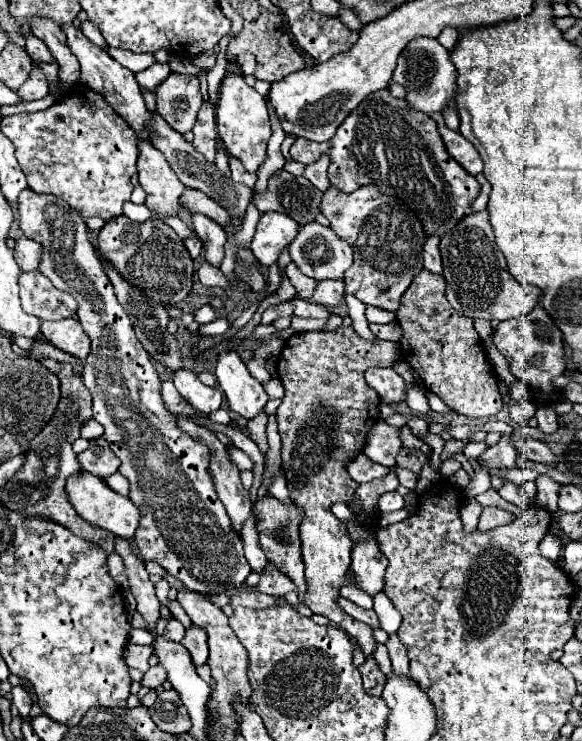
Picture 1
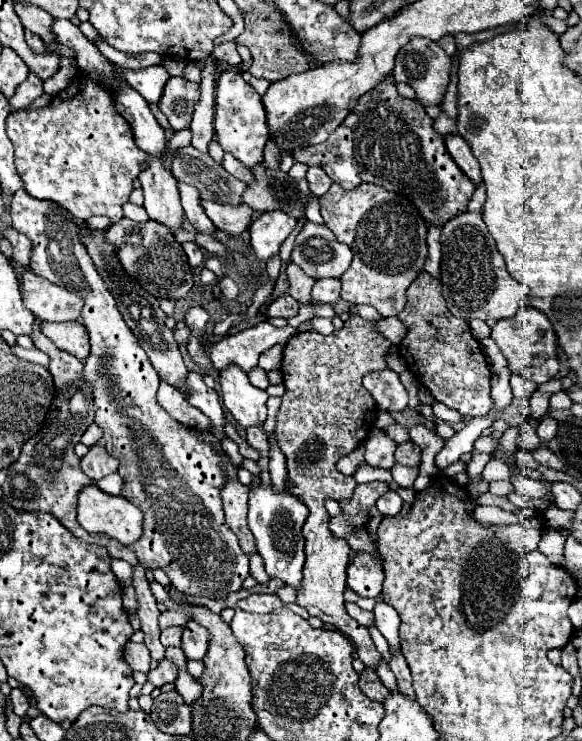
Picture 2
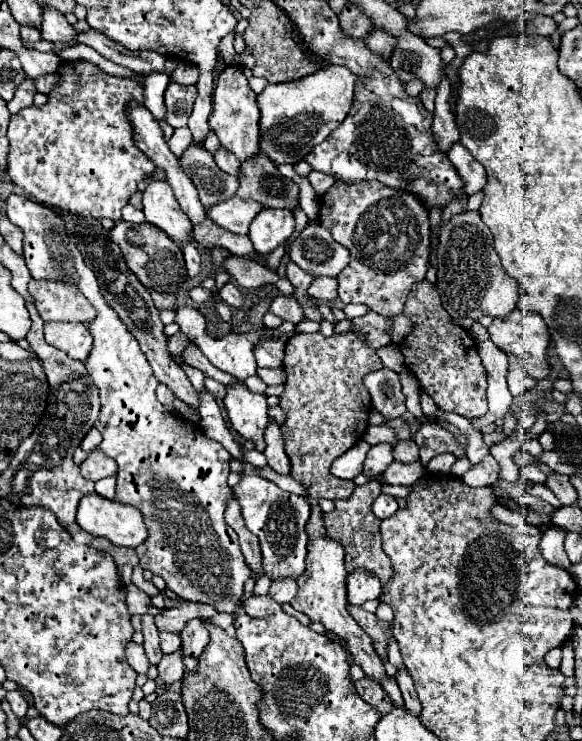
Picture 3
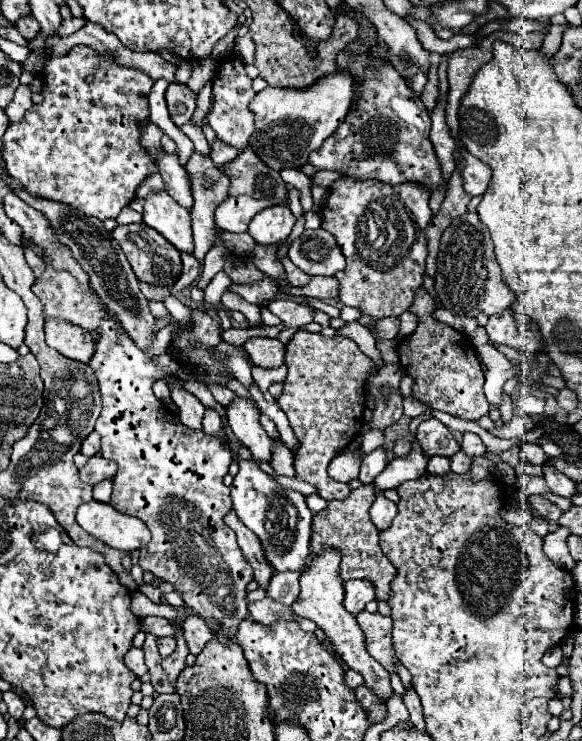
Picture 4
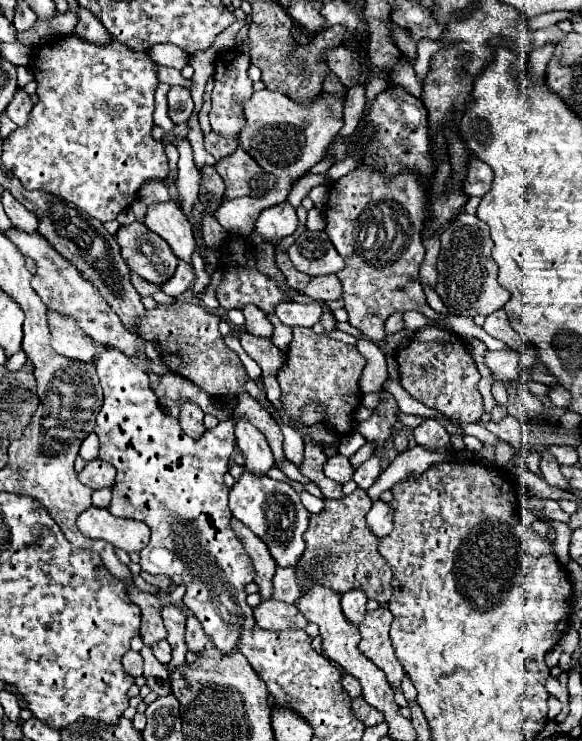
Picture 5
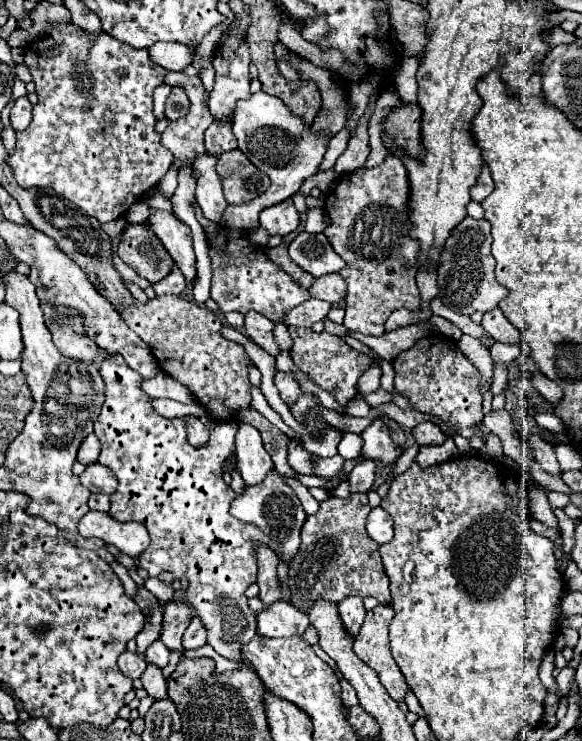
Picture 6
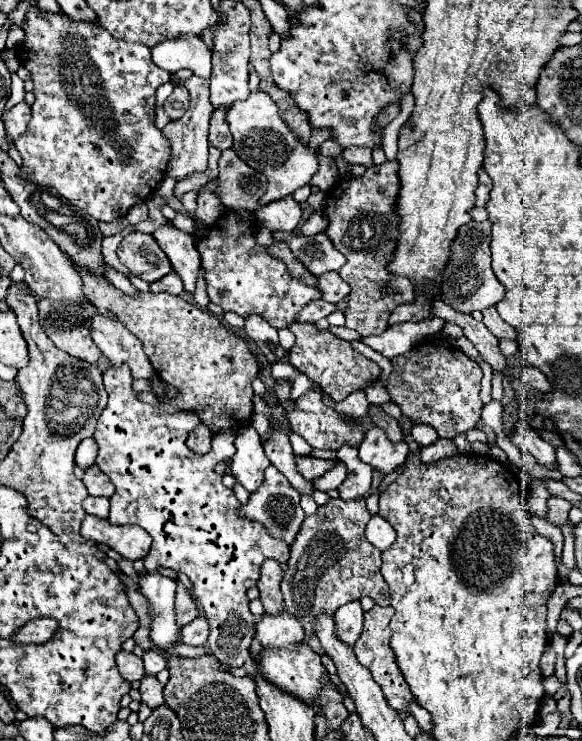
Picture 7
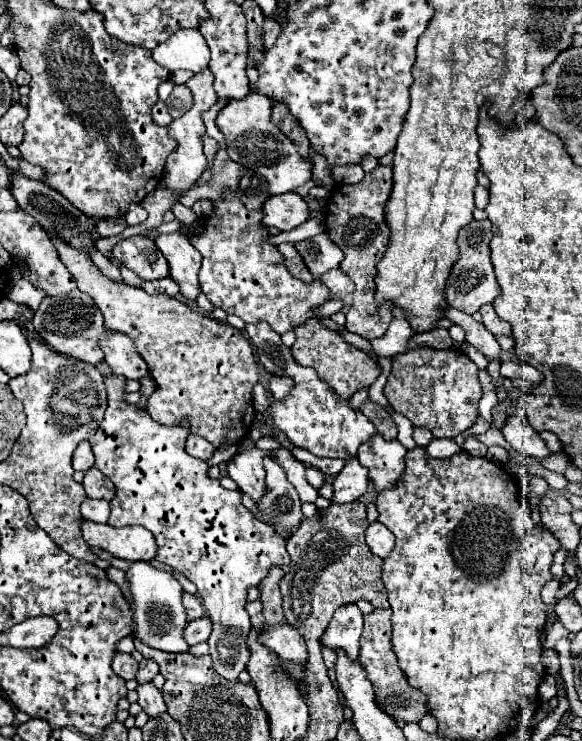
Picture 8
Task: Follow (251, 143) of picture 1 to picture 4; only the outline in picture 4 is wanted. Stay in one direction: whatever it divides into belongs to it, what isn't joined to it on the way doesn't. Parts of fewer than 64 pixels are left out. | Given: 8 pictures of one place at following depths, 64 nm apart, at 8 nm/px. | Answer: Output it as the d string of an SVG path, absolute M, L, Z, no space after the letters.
M238 58L236 62L224 62L222 68L218 70L218 74L214 76L212 110L208 114L208 124L212 126L212 130L224 144L236 148L238 152L242 152L250 146L250 136L254 132L254 116L252 116L248 104L252 102L254 96L256 96L256 92L252 90L252 80L244 72L242 60Z

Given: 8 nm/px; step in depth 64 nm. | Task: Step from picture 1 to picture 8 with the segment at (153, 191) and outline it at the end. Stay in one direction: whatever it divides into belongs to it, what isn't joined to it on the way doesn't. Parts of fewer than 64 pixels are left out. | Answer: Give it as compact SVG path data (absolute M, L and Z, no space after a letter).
M184 232L160 234L154 238L154 242L160 248L160 252L166 256L170 266L170 276L180 284L180 292L186 298L196 300L200 292L198 284L198 270L202 262L200 252L190 244Z

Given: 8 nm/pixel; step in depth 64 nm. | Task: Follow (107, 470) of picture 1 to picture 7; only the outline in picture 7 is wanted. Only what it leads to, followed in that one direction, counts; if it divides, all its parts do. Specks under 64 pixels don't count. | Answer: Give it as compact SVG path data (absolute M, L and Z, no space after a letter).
M90 466L82 478L84 486L88 488L88 492L92 496L106 496L110 498L114 494L114 484L108 480L108 476L104 472L100 472L100 468Z

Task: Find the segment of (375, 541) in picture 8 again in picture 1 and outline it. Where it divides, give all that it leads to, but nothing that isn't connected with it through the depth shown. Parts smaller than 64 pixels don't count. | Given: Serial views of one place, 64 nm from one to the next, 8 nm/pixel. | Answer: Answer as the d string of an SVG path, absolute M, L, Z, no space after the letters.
M394 490L394 492L388 492L388 494L380 496L378 508L380 508L380 512L394 512L394 510L404 508L404 500L402 500L402 496Z

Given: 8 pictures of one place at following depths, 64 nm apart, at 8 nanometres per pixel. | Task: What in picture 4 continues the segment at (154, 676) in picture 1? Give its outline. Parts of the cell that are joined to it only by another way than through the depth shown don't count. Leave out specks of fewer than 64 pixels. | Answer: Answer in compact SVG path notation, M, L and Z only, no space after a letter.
M182 630L176 632L176 642L178 642L176 652L172 652L172 656L168 656L168 658L162 660L162 668L164 668L166 676L172 680L172 684L178 680L180 672L184 670L184 660L188 656L188 646L186 646L186 642L182 638Z

